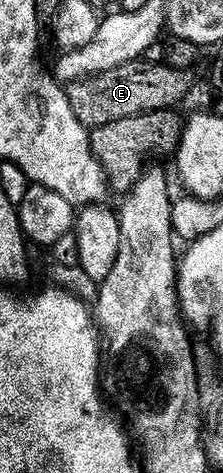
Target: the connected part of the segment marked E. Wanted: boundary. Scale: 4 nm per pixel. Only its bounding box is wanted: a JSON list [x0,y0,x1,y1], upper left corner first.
[68,59,189,129]

